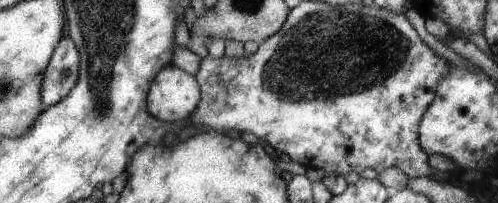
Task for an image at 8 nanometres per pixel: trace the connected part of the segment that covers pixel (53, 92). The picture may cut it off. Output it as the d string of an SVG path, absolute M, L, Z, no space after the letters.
M67 35L59 38L43 70L40 85L40 107L49 107L63 99L78 80L80 57L75 44Z

